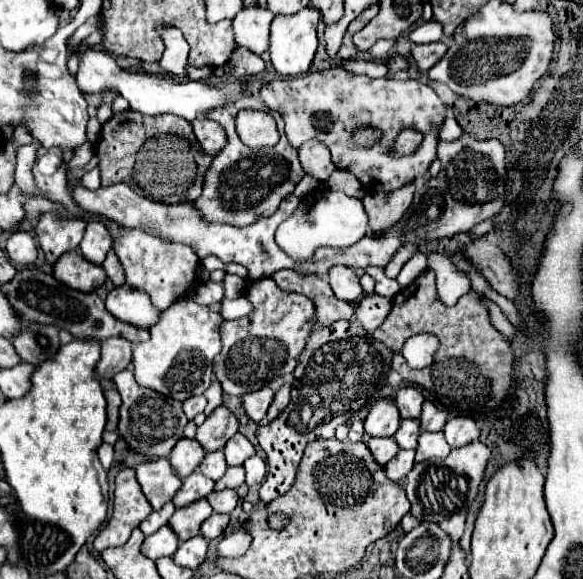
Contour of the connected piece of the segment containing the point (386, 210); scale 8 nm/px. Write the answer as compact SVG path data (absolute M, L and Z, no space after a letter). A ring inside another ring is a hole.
M414 185L398 189L390 195L384 195L384 193L366 195L362 203L370 217L372 233L382 235L384 231L392 229L398 223L398 219L404 215L404 211L410 207L412 195L414 195Z

